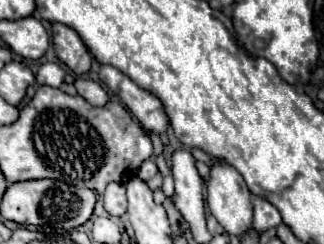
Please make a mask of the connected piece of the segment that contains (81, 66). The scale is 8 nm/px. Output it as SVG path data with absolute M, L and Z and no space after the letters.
M52 23L52 39L58 59L76 71L76 75L82 75L90 69L92 57L72 27L66 27L64 23Z

